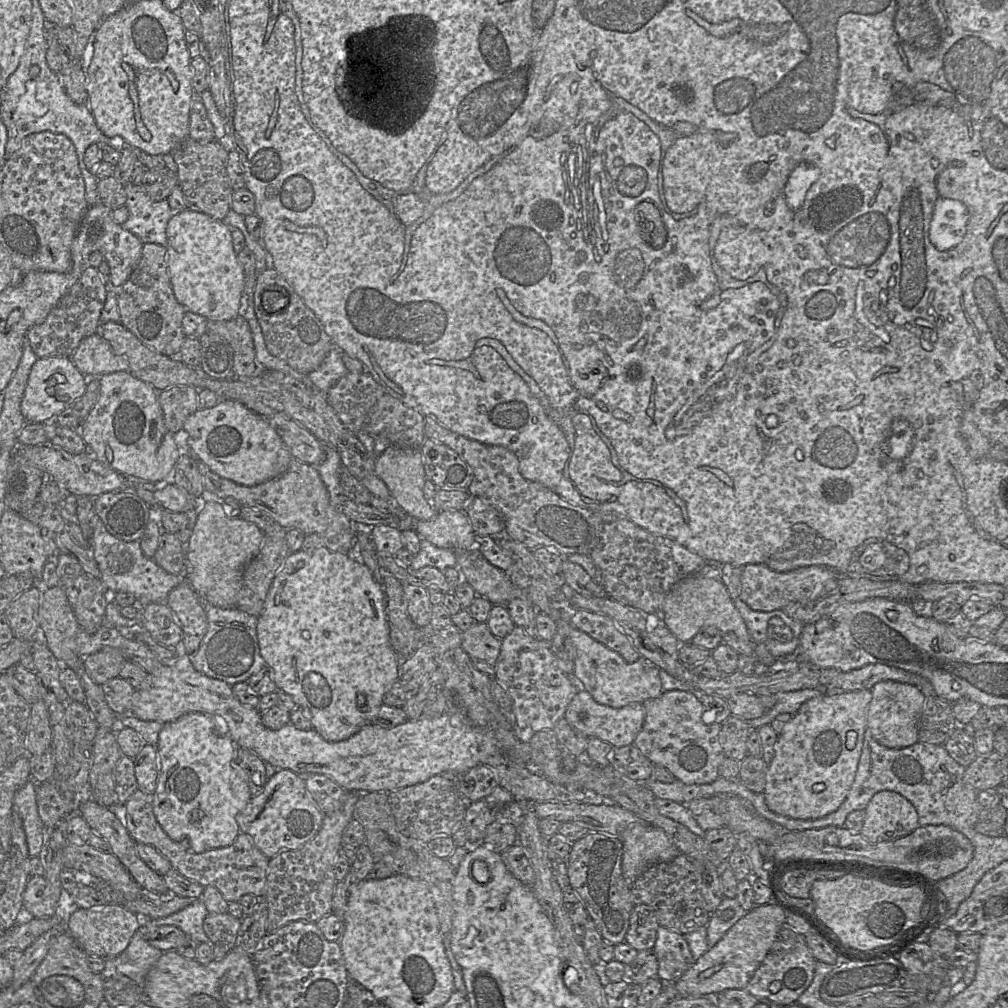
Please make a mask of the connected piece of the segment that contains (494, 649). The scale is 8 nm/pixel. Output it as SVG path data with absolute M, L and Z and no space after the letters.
M475 622L462 633L461 647L469 655L474 666L494 678L502 641L495 637L487 622Z

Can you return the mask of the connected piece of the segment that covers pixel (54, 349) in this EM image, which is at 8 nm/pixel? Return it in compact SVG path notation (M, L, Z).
M87 267L76 283L50 310L45 320L32 326L26 333L29 344L38 358L71 355L80 342L96 333L107 296L107 287L97 268Z

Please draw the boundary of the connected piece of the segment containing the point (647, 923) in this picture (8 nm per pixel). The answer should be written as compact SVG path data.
M646 904L635 905L629 923L625 942L637 951L652 950L660 927L653 908Z

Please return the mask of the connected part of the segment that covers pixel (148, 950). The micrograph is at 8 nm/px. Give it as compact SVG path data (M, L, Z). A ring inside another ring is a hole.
M138 930L128 947L115 957L117 971L132 979L144 991L146 975L162 954L163 951L152 947Z

